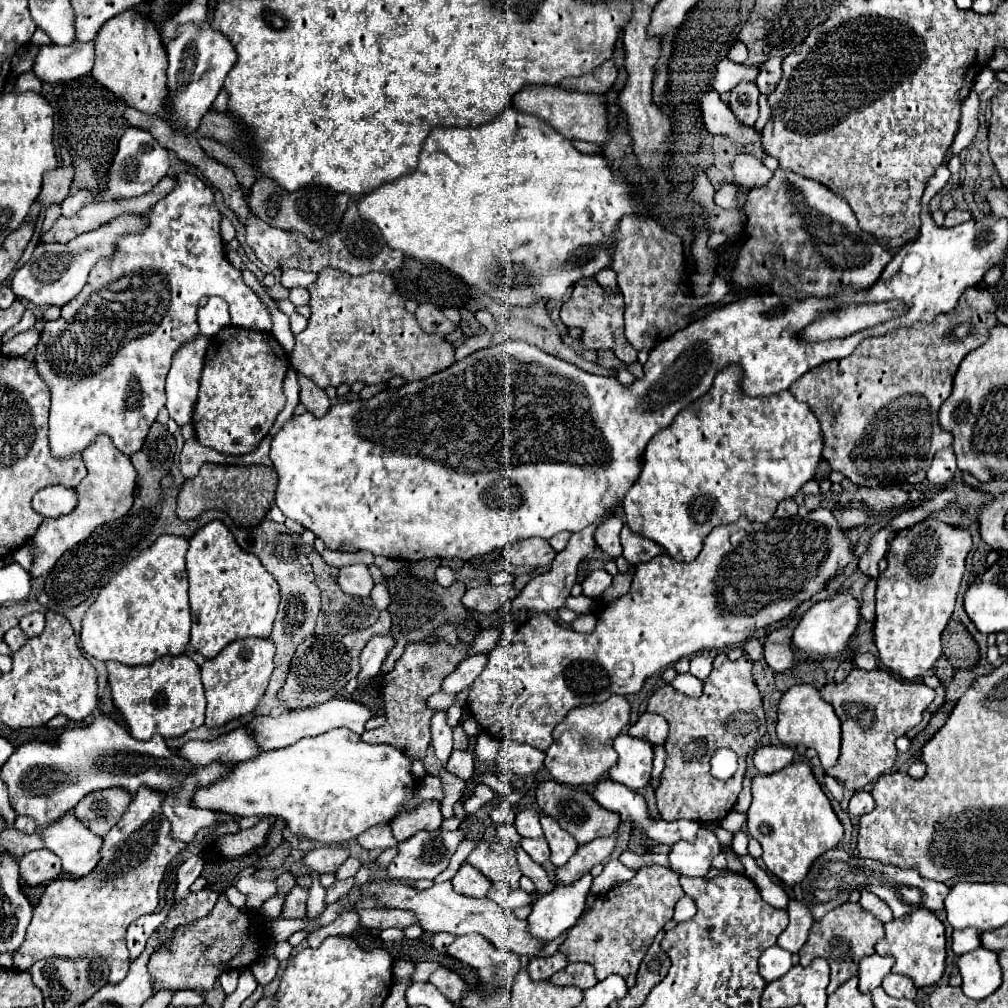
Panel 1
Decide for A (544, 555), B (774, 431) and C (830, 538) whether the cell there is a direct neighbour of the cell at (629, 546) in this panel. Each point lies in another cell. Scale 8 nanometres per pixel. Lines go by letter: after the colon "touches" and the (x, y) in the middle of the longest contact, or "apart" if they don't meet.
A: apart
B: touches (645, 538)
C: touches (649, 560)

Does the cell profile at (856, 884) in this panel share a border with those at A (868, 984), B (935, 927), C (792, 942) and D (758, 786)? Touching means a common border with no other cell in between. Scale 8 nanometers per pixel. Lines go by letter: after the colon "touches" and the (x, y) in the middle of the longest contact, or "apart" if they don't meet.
A: apart
B: touches (913, 910)
C: touches (810, 909)
D: touches (815, 859)

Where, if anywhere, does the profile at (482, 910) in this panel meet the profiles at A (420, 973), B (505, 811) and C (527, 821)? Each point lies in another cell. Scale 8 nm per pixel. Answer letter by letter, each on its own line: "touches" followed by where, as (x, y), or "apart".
A: apart
B: apart
C: apart

